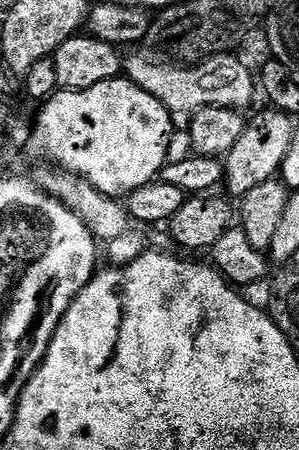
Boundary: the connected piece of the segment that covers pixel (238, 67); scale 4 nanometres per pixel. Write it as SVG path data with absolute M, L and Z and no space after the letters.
M235 54L215 55L212 59L205 59L203 63L195 65L177 65L172 61L164 61L168 63L155 63L152 59L147 59L144 55L132 55L123 60L123 74L134 85L141 87L146 93L150 93L150 97L158 97L158 101L162 101L162 105L167 107L173 113L179 111L188 111L187 113L195 113L201 111L203 107L229 107L231 109L245 109L252 103L252 94L257 93L258 87L254 82L254 75L248 72L248 67L244 63L236 60Z

